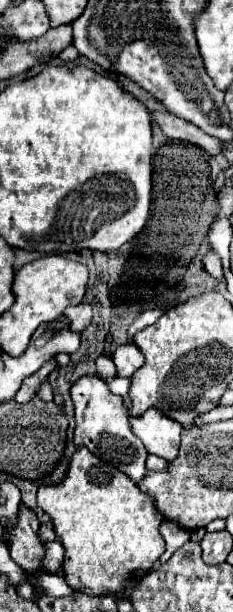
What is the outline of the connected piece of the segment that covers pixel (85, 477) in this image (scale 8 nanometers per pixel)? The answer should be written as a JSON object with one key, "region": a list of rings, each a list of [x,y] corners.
{"region":[[[79,446],[71,456],[67,474],[61,482],[39,486],[37,502],[51,516],[57,540],[65,548],[65,558],[61,564],[65,582],[73,590],[87,596],[121,596],[125,592],[125,580],[129,580],[129,576],[139,568],[151,570],[159,556],[165,552],[165,542],[157,532],[161,516],[157,516],[151,498],[145,496],[121,470],[105,464],[103,460],[97,460],[97,456],[93,456],[85,446]]]}

